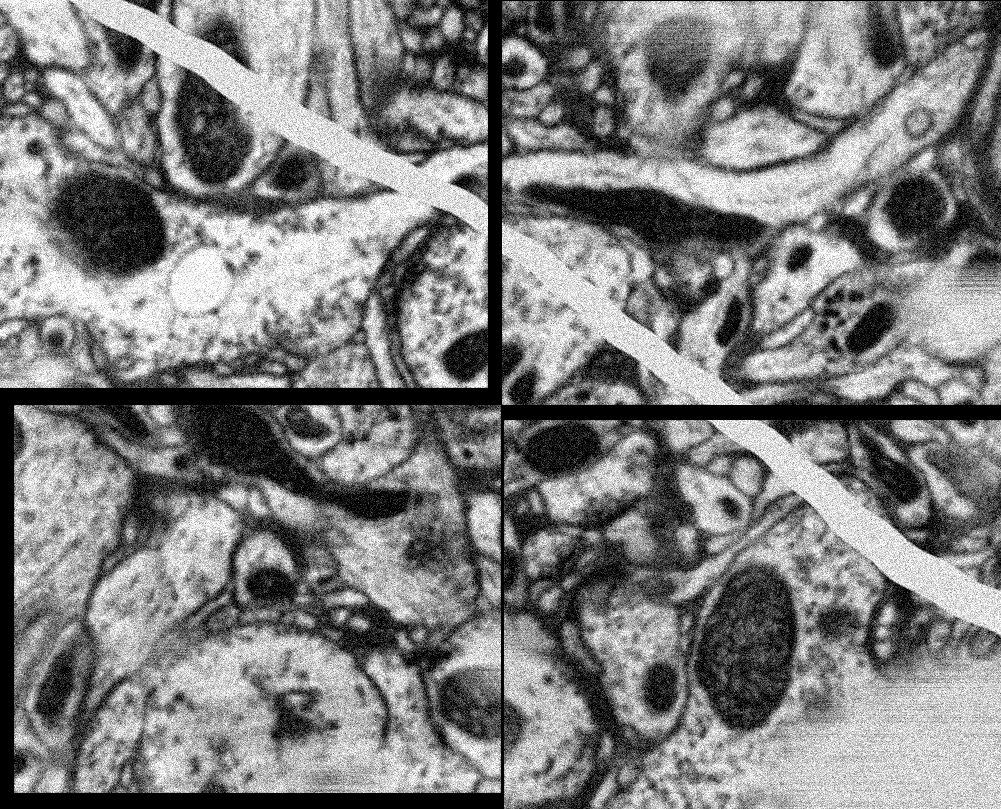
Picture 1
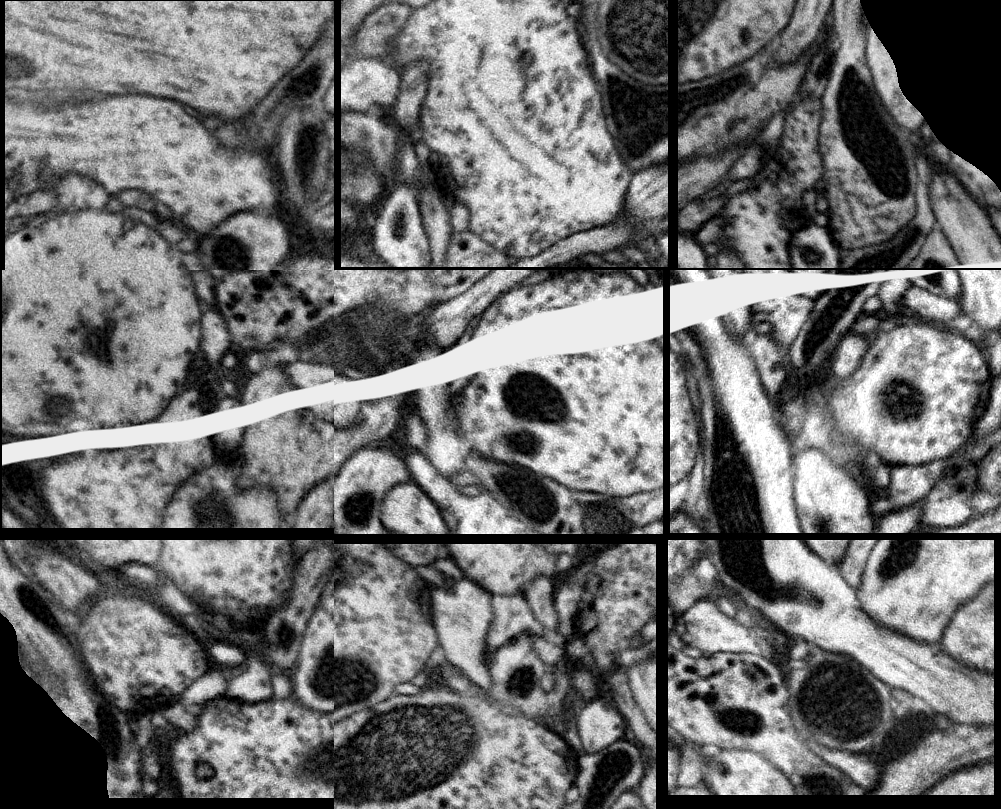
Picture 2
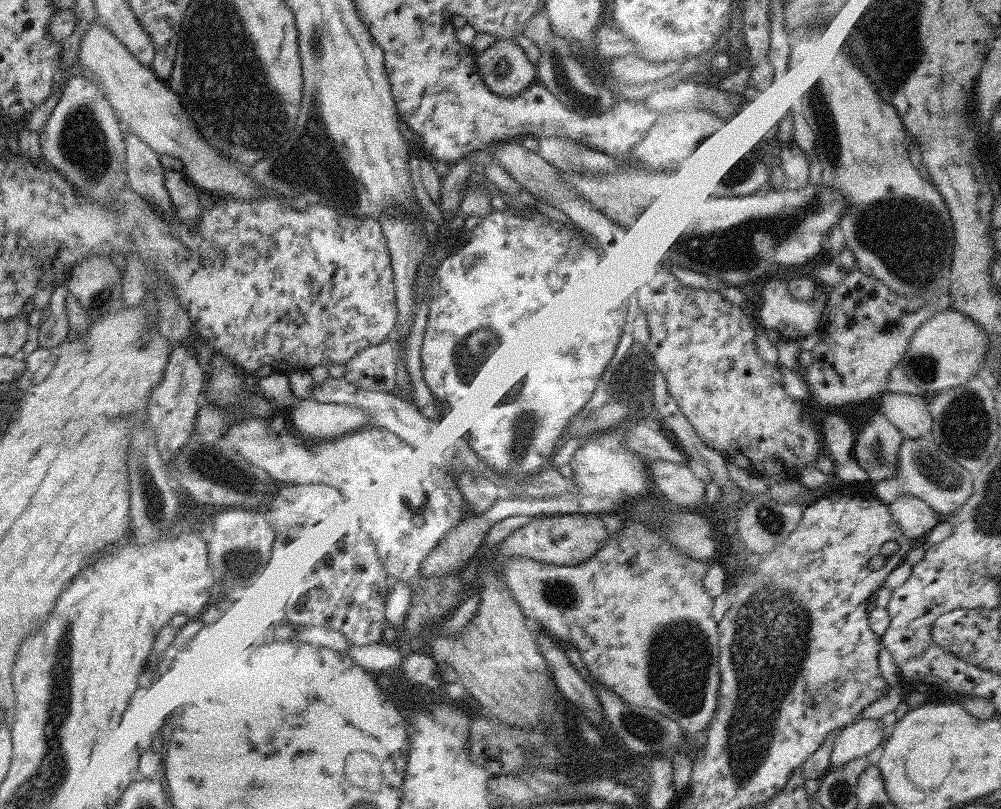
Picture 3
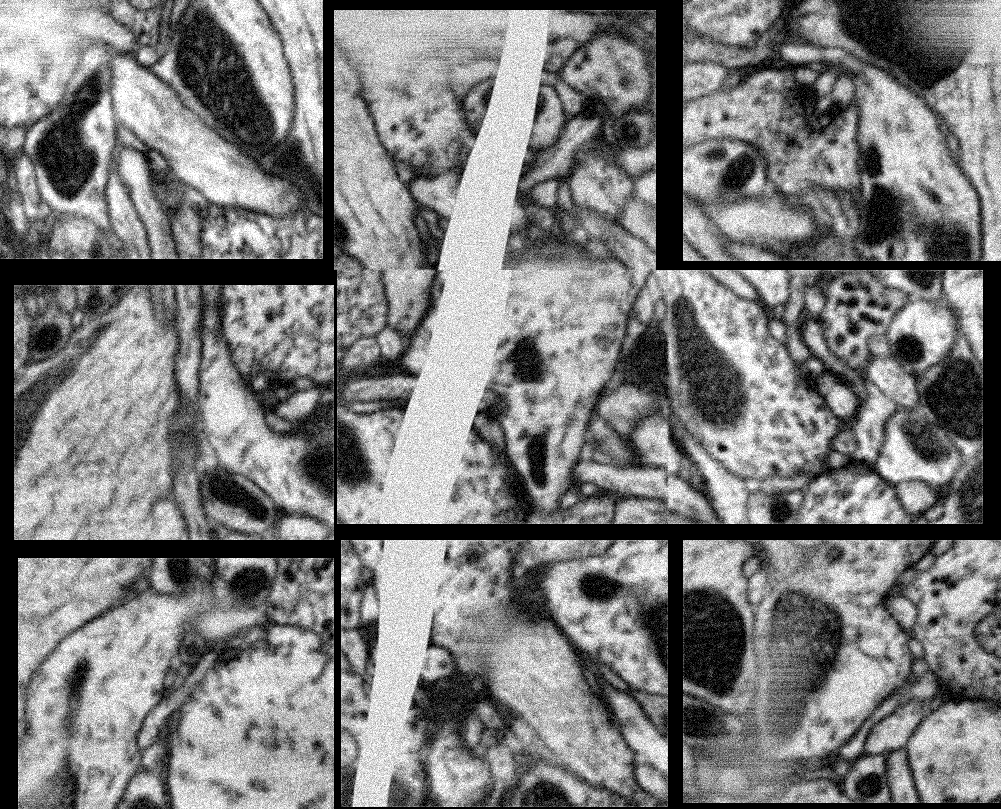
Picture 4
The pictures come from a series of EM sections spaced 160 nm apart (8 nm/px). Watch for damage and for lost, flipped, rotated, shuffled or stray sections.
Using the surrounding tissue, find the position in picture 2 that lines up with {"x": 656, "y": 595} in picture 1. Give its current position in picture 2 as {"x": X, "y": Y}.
{"x": 416, "y": 642}

